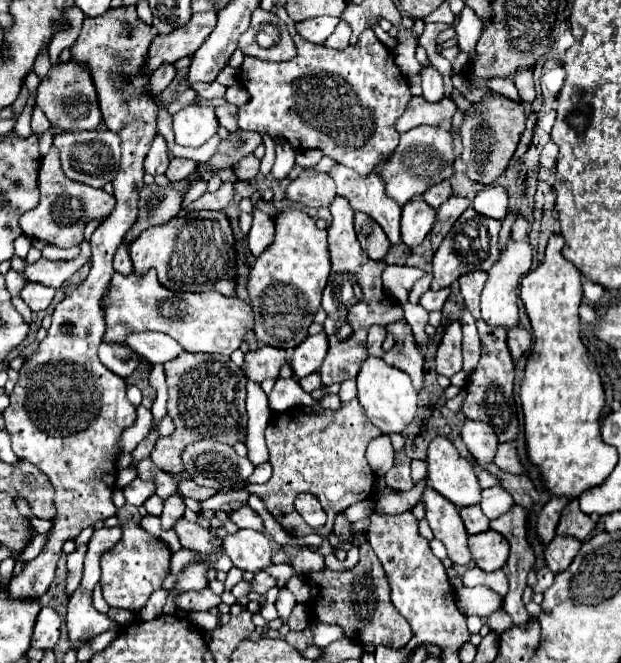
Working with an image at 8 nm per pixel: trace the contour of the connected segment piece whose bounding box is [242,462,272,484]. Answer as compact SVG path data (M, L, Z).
M266 462L255 467L252 475L242 483L264 484L270 479L271 475L272 467L269 462Z

